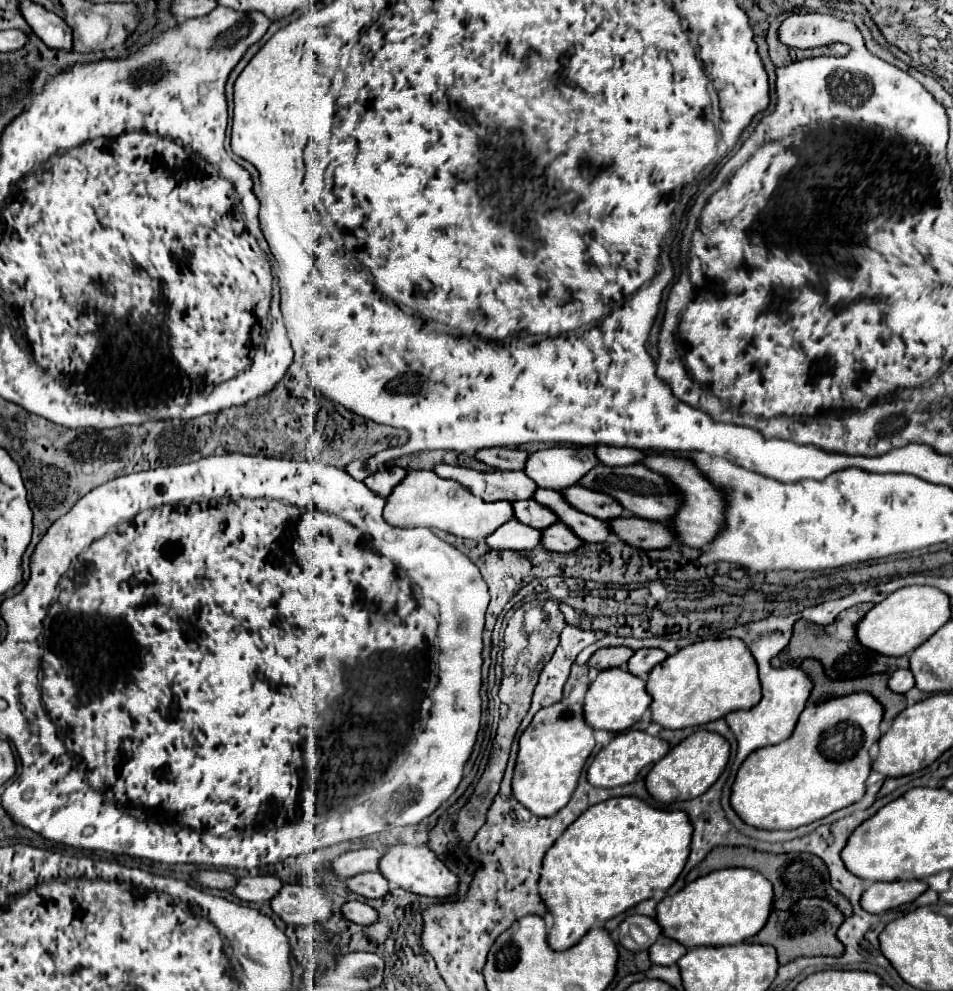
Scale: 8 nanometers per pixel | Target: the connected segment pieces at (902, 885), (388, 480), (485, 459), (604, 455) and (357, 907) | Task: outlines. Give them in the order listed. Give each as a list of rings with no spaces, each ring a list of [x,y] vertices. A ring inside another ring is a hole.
[[[894,881],[894,883],[872,883],[860,897],[862,909],[868,913],[882,913],[902,903],[914,901],[924,893],[928,885],[924,881]]]
[[[386,465],[378,469],[376,473],[368,475],[364,479],[364,485],[380,497],[388,497],[388,493],[392,493],[392,487],[396,487],[396,483],[404,479],[404,475],[406,475],[406,469],[396,467],[396,465]]]
[[[490,447],[490,449],[480,449],[474,457],[494,469],[524,469],[524,461],[528,453],[522,449]],[[508,465],[520,465],[520,467],[508,467]]]
[[[598,445],[596,449],[598,461],[604,465],[634,465],[640,459],[644,459],[642,451],[630,449],[630,447],[610,447],[610,445]]]
[[[348,901],[340,907],[340,911],[346,919],[360,923],[360,925],[368,925],[368,923],[378,919],[378,913],[372,907],[368,907],[366,903],[360,903],[360,901]]]

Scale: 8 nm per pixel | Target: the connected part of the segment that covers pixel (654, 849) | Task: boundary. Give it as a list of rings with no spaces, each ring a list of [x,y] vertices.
[[[614,797],[604,803],[588,807],[558,841],[546,851],[540,867],[540,897],[554,917],[554,925],[548,933],[548,945],[556,951],[566,951],[580,937],[592,929],[594,923],[604,923],[626,909],[670,889],[676,877],[682,873],[690,855],[692,825],[682,811],[654,809],[638,797]]]

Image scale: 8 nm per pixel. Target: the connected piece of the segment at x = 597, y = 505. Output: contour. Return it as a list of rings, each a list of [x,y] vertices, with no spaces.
[[[578,485],[566,487],[560,493],[574,509],[588,513],[600,521],[608,521],[612,517],[628,515],[628,513],[624,513],[624,509],[620,509],[620,505],[616,505],[616,501],[612,501],[612,497],[604,497],[602,493],[592,493],[590,489],[584,489]]]

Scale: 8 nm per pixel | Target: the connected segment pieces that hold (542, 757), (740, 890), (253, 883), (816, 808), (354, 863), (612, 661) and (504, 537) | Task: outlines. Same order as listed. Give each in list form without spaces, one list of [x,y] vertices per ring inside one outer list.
[[[556,703],[540,709],[520,735],[520,749],[514,765],[512,795],[534,815],[552,815],[568,803],[578,785],[580,771],[594,749],[594,731],[584,723],[582,703]]]
[[[718,869],[696,881],[688,883],[682,891],[664,897],[656,907],[656,923],[662,927],[662,935],[678,941],[686,949],[698,945],[734,945],[756,935],[772,909],[772,883],[752,869]]]
[[[256,875],[240,877],[232,887],[232,893],[242,901],[268,901],[276,889],[280,889],[280,879],[274,875]]]
[[[868,693],[806,707],[786,741],[752,751],[740,765],[730,793],[736,815],[756,829],[798,829],[860,801],[872,771],[868,751],[882,735],[882,711],[882,705]]]
[[[362,847],[362,849],[352,849],[348,853],[342,853],[332,861],[330,867],[340,879],[348,879],[364,871],[378,871],[378,861],[380,861],[378,849]]]
[[[606,647],[606,649],[596,651],[588,659],[588,665],[590,667],[596,667],[598,671],[612,669],[612,667],[624,667],[628,663],[628,659],[632,657],[632,653],[634,651],[628,649],[628,647]]]
[[[508,519],[500,525],[492,535],[488,535],[486,545],[490,549],[512,549],[512,551],[530,551],[540,545],[540,531],[516,521]]]

